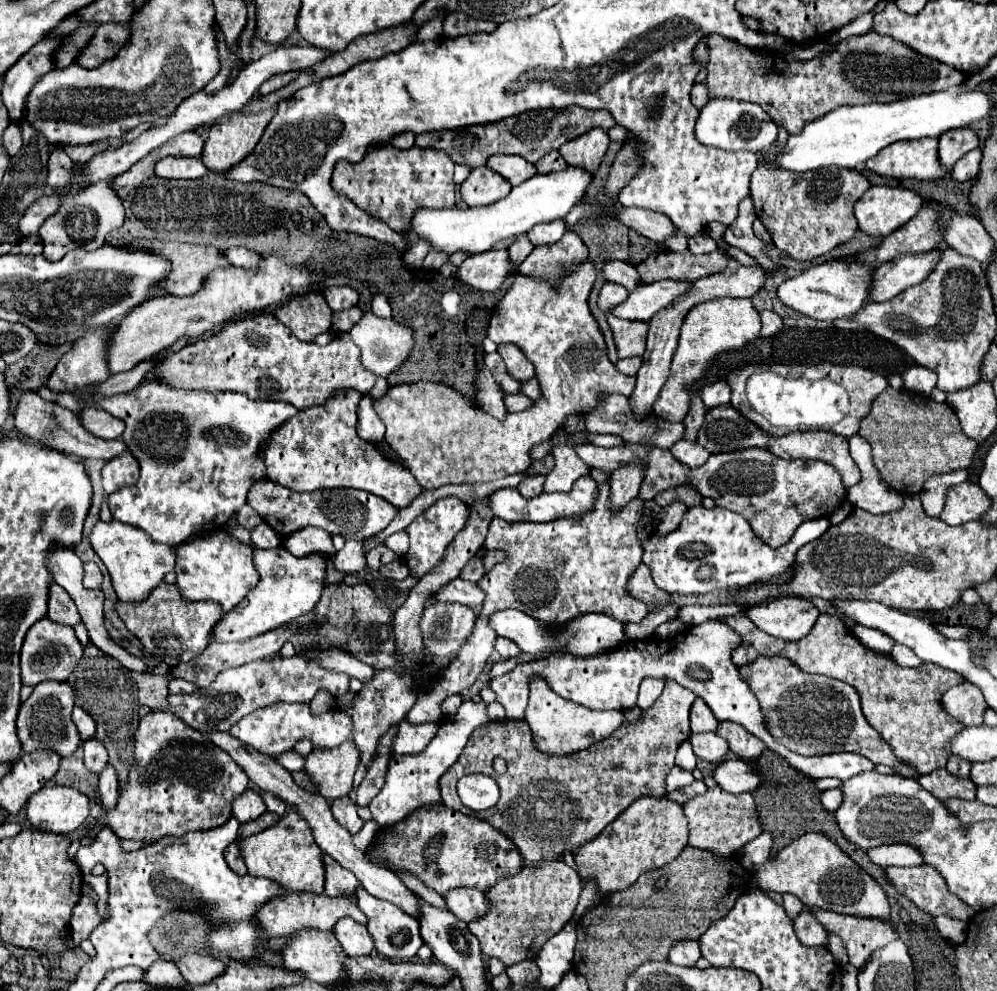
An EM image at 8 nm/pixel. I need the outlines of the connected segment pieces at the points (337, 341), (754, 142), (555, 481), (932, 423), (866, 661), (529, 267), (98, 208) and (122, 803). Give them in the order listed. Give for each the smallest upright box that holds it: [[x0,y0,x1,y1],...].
[[156,312,376,410],[696,98,778,150],[544,446,588,492],[858,386,978,494],[718,614,964,775],[520,232,588,282],[38,178,124,262],[100,710,250,846]]

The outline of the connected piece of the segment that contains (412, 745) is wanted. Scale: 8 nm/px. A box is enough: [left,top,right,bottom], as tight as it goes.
[392,720,438,754]

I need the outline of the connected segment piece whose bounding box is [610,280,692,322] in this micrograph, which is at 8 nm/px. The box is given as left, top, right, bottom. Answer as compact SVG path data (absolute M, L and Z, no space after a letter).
M660 280L654 284L644 284L632 290L628 300L612 308L610 314L624 320L648 322L656 312L670 306L678 296L686 294L690 288L692 282L688 280Z

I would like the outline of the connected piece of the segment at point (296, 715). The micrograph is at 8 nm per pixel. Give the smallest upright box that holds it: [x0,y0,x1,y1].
[230,702,352,758]

